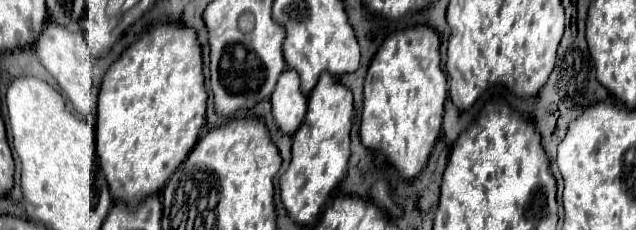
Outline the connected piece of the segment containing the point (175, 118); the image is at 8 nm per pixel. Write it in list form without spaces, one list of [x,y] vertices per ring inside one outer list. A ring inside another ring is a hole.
[[[159,23],[123,51],[107,69],[97,103],[97,157],[113,199],[137,207],[141,199],[157,195],[173,171],[187,159],[205,125],[205,77],[197,33],[177,23]]]

